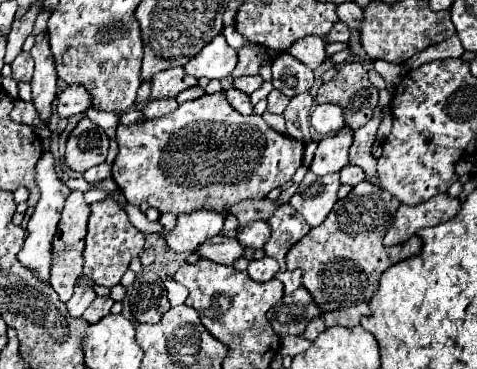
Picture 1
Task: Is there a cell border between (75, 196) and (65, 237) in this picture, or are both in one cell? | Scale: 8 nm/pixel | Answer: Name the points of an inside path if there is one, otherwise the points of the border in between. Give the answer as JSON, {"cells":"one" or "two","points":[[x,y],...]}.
{"cells":"one","points":[[69,235]]}

